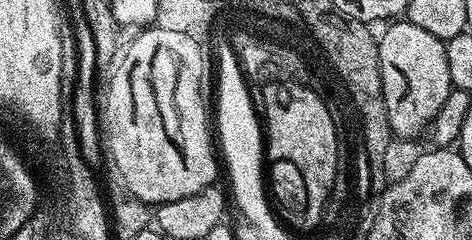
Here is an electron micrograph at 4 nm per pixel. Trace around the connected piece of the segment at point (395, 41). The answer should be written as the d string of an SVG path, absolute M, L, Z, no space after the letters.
M405 18L387 23L385 28L386 33L377 37L384 106L388 110L391 133L410 140L433 125L434 116L440 106L444 106L444 98L448 98L450 93L452 85L446 45L436 38L436 34L420 30L420 26L411 24Z

